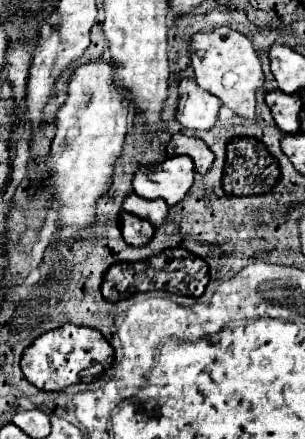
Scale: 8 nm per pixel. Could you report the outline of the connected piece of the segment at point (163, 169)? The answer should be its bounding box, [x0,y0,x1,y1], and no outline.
[132,156,194,206]

